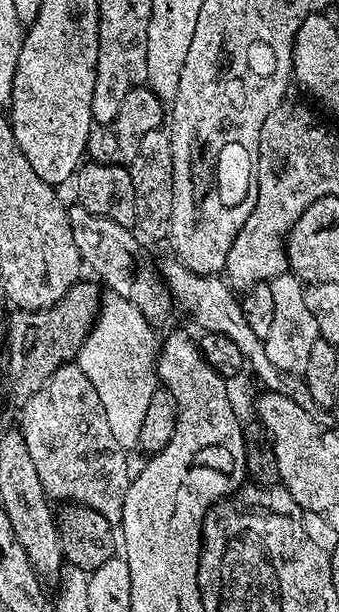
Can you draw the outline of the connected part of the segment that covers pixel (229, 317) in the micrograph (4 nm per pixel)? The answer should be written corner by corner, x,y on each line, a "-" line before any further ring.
178,259
162,262
161,280
172,295
172,298
200,325
203,333
216,333
225,335
225,339
233,339
237,343
237,348
241,350
244,362
259,376
259,381
263,384
262,388
267,391
279,390
291,397
302,409
309,414
316,412
317,406
307,386
298,376
280,373
277,367
273,367
273,362
269,360
269,355
265,355
263,346
264,338
249,327
249,319
245,319
243,306
236,290
222,276
208,275
205,273
194,273
189,267
185,267

